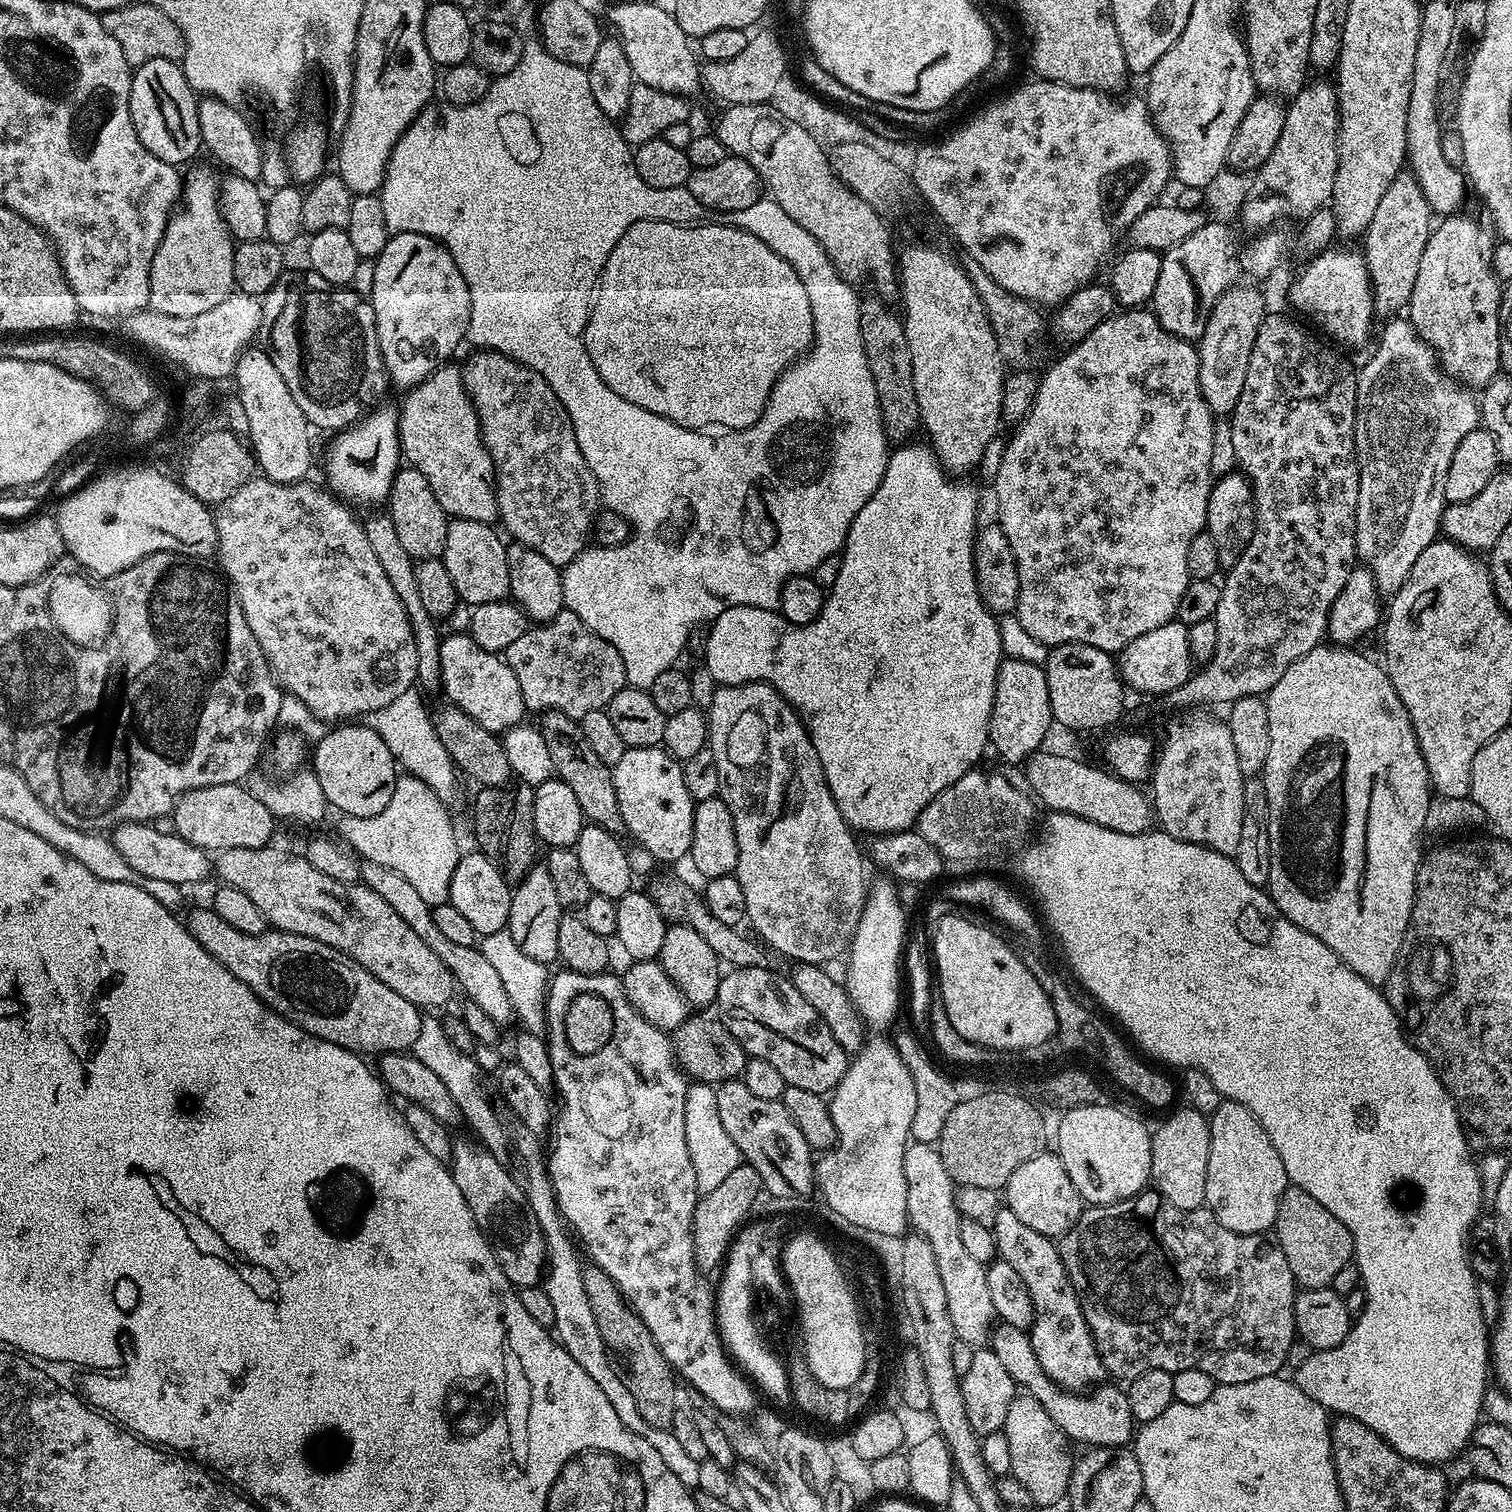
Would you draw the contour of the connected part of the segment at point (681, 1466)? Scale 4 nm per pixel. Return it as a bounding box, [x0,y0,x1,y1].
[540,1214,700,1490]

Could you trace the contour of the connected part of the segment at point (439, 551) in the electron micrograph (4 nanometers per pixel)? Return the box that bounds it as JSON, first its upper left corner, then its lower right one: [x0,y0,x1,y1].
[386,466,450,561]

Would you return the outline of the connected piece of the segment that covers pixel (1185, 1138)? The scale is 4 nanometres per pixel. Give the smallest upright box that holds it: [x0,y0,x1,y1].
[1151,1106,1210,1212]

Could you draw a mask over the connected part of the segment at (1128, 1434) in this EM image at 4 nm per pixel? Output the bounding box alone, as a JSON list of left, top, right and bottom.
[990,1323,1134,1448]

